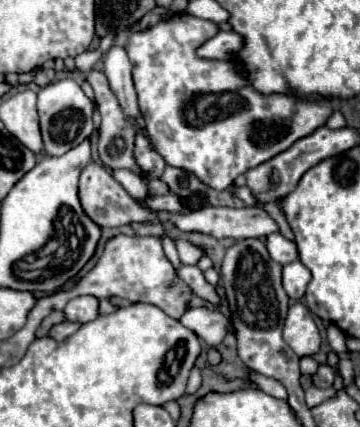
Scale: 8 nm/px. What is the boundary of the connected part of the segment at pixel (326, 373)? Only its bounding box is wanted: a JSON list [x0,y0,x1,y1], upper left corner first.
[313,364,335,386]

